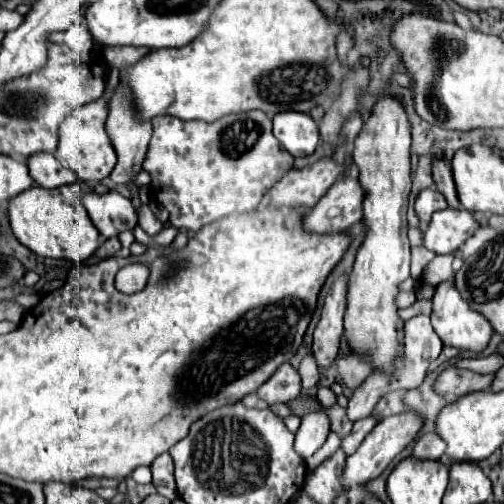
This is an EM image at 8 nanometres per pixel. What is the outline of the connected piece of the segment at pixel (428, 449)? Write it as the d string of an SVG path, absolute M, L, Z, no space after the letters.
M422 433L414 443L412 457L422 459L422 461L426 461L426 459L436 461L436 459L440 459L444 455L444 449L446 449L446 445L444 445L442 439L438 439L436 433Z

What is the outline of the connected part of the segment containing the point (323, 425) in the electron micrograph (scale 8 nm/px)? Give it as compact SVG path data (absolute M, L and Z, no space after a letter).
M322 411L306 415L306 419L302 419L302 425L296 433L294 451L304 461L310 459L324 445L328 433L330 433L330 423Z

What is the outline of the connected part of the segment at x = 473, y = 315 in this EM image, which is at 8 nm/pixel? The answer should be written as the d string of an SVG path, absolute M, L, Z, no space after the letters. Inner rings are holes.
M444 281L436 287L432 303L434 303L432 327L444 345L450 345L456 349L470 349L470 351L482 351L488 345L488 341L494 333L488 319L484 315L478 315L478 311L474 311L472 307L468 307L468 303L458 295L452 281Z

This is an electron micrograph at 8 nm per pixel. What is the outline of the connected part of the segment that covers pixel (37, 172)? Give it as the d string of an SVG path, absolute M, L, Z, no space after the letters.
M52 153L32 155L28 159L28 169L30 169L30 177L34 179L34 183L44 189L56 189L56 187L78 181L74 171L64 169Z

